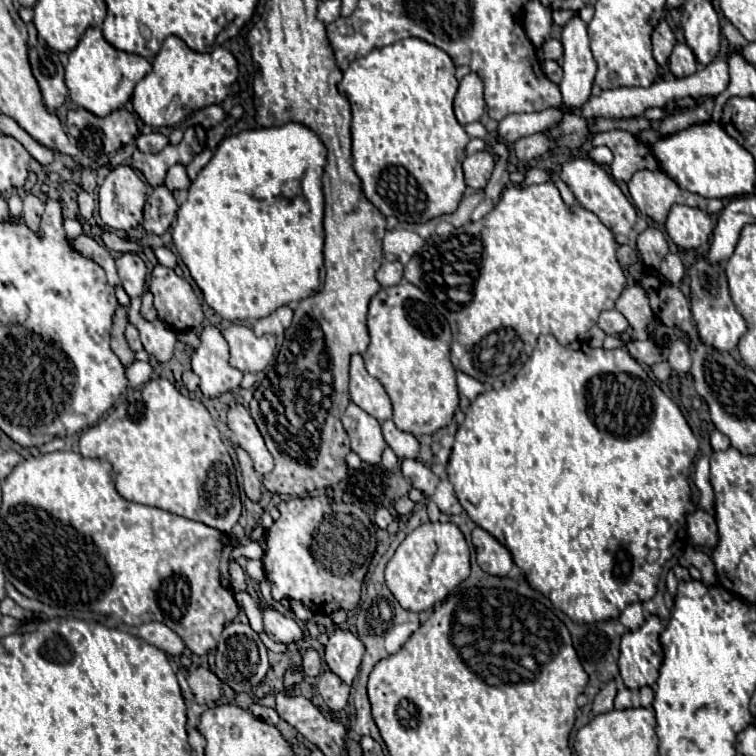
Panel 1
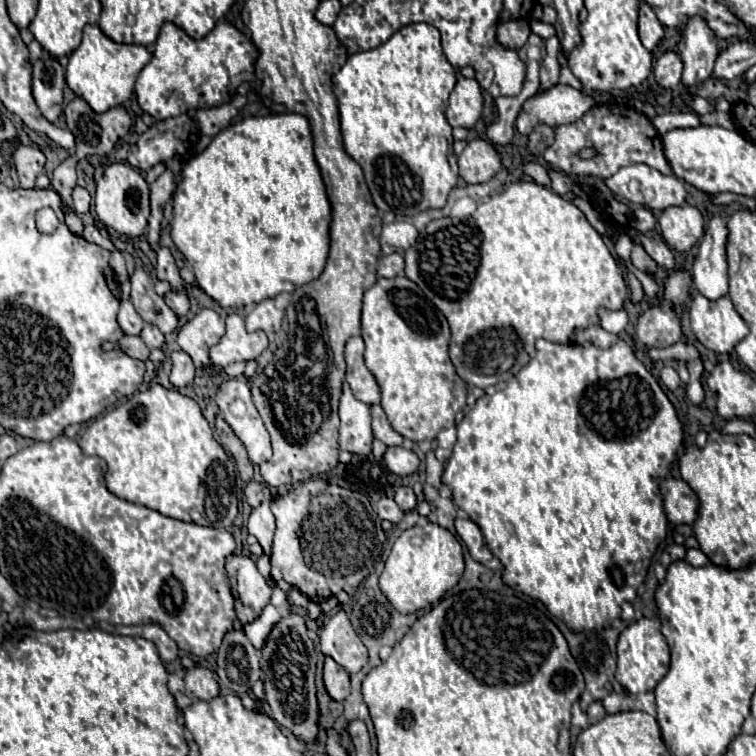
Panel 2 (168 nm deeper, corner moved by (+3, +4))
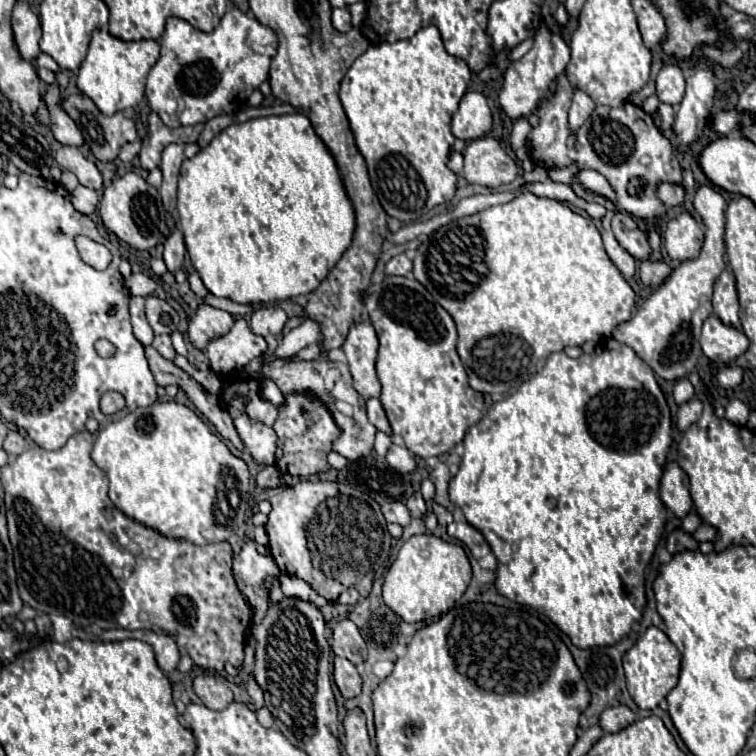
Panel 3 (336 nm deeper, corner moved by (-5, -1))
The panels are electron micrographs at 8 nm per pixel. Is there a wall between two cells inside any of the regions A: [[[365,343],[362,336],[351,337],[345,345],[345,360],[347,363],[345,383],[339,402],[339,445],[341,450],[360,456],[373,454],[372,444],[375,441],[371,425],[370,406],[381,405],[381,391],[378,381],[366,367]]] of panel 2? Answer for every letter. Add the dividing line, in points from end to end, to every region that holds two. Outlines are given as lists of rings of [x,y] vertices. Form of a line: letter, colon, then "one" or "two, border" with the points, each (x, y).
A: two, border (345, 381), (351, 392), (369, 406)

